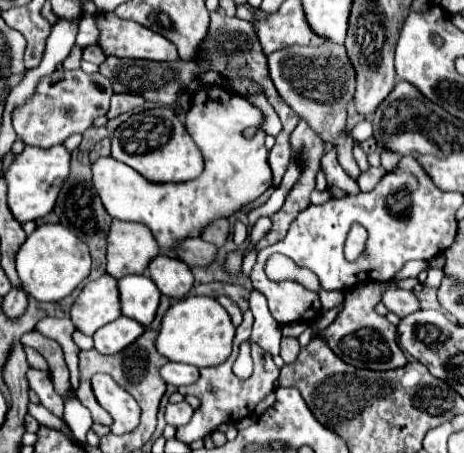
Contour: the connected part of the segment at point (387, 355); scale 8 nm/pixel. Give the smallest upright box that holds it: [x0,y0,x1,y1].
[317,278,418,371]

